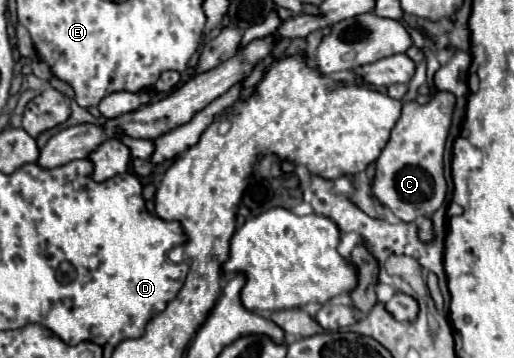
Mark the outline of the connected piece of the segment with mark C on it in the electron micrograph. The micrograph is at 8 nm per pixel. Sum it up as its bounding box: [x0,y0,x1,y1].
[371,92,455,222]

